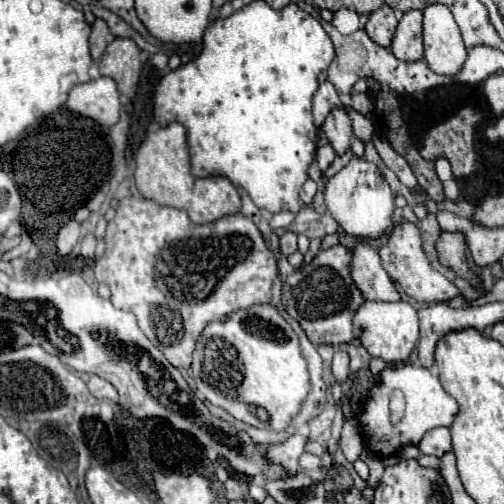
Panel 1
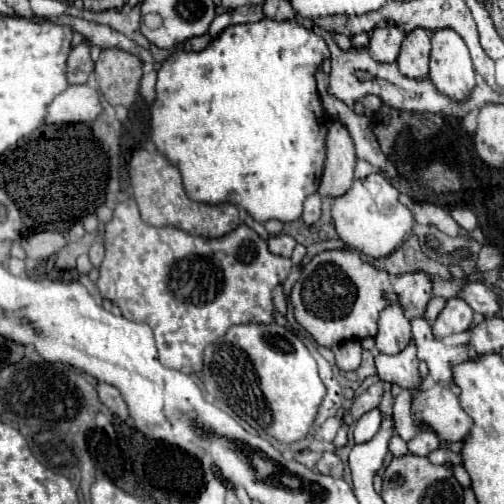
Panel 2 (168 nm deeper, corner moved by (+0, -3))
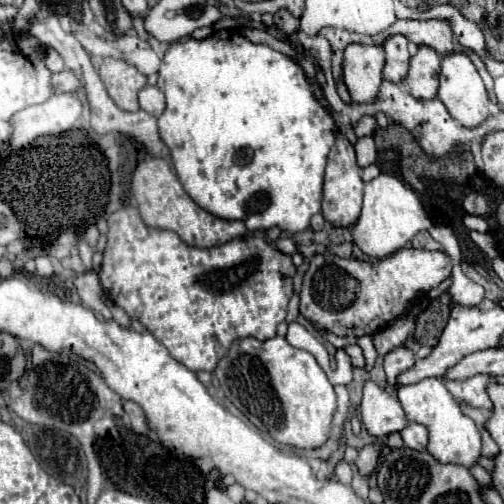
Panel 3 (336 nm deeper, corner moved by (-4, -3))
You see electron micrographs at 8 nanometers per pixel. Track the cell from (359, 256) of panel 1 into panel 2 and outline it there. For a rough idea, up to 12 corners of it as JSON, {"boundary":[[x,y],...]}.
{"boundary":[[399,304],[381,312],[375,342],[399,354],[411,342],[411,324]]}

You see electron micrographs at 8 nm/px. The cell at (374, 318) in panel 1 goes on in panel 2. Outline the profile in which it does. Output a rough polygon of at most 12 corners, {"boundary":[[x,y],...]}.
{"boundary":[[415,342],[395,356],[375,354],[381,380],[421,392]]}

